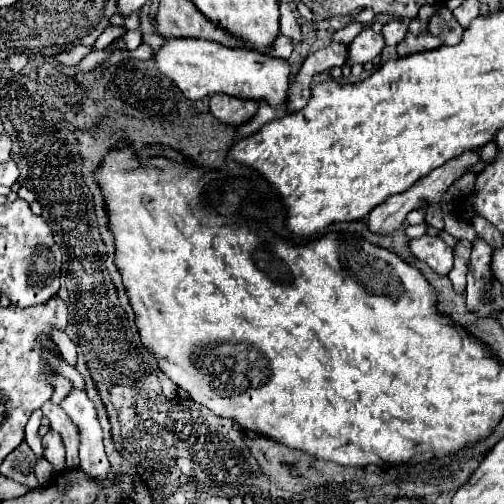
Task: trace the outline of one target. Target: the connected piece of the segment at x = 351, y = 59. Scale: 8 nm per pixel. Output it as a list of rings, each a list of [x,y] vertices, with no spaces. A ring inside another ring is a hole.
[[[364,29],[360,35],[354,37],[354,41],[348,45],[348,57],[346,57],[346,65],[364,65],[368,61],[372,61],[376,55],[380,55],[384,47],[384,39],[380,33],[372,31],[372,29]]]

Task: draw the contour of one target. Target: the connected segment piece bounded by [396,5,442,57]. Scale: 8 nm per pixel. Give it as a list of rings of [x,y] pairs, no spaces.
[[[424,5],[418,13],[416,19],[412,19],[412,23],[408,25],[408,33],[404,37],[404,41],[400,41],[400,45],[396,47],[398,57],[406,57],[412,53],[420,53],[420,51],[428,51],[428,49],[436,49],[442,45],[440,39],[432,37],[426,29],[428,19],[436,13],[436,9],[440,9],[440,5]]]

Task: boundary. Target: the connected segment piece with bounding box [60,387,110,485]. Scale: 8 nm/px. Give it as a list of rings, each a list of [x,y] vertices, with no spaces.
[[[70,389],[70,393],[62,399],[60,407],[74,421],[80,433],[80,471],[92,477],[98,485],[110,475],[110,463],[102,445],[102,427],[96,419],[96,409],[88,399],[86,391]]]

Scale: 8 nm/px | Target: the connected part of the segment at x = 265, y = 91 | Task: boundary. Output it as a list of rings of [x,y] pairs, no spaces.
[[[176,37],[166,39],[160,49],[154,51],[152,57],[156,69],[172,79],[176,87],[184,93],[186,99],[198,101],[206,95],[232,95],[240,99],[264,99],[272,107],[284,105],[290,67],[284,59],[276,59],[270,55],[262,55],[244,47],[224,47],[214,41],[192,39],[192,37]]]

